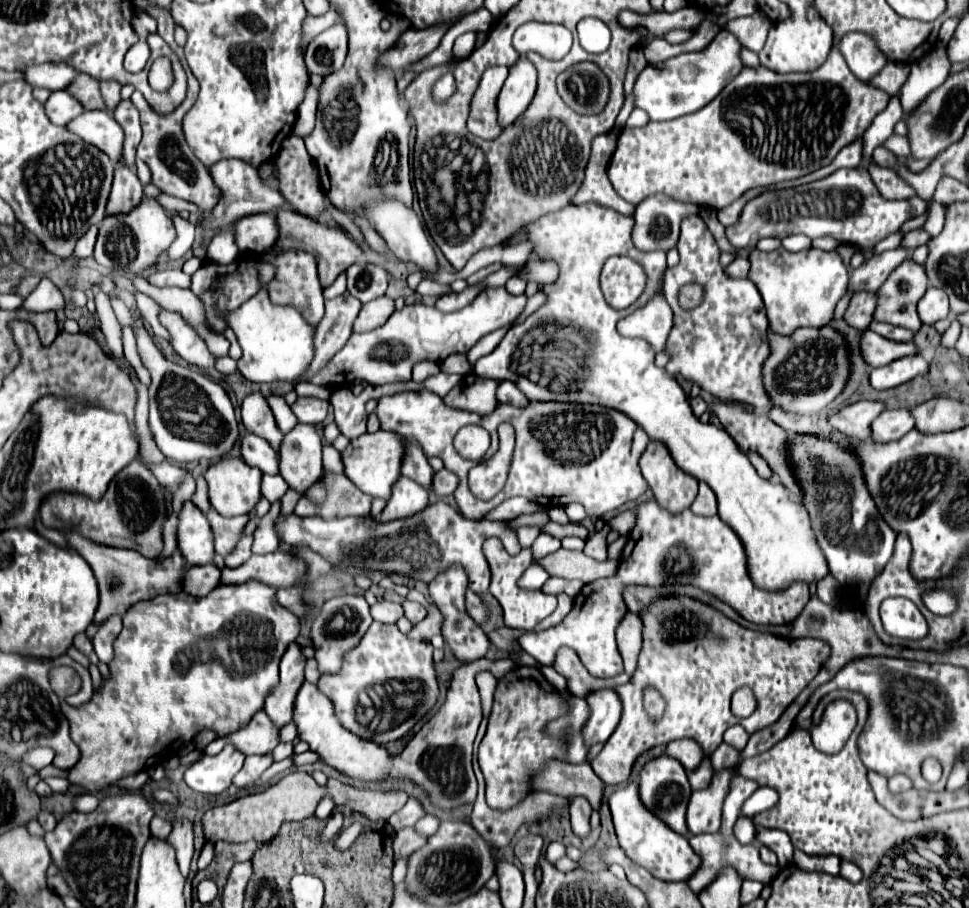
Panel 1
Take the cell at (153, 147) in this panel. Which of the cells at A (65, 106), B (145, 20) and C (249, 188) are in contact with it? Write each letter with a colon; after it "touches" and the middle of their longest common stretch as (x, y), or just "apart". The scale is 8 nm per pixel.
A: apart
B: touches (155, 18)
C: touches (216, 187)

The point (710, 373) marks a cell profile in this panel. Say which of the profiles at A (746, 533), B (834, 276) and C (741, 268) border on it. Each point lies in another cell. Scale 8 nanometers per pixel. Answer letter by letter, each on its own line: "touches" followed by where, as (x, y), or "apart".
A: touches (662, 278)
B: touches (762, 298)
C: touches (733, 276)

